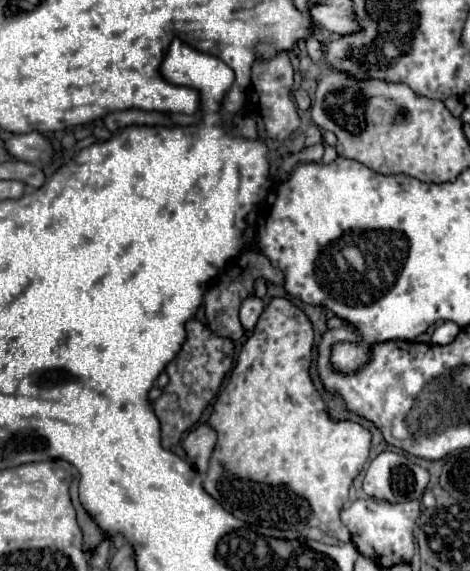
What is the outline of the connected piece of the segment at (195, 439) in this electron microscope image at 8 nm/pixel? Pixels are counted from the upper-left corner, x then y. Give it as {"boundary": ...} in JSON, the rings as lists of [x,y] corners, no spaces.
{"boundary":[[[207,424],[189,432],[187,438],[183,440],[183,450],[199,474],[207,472],[207,464],[209,464],[215,440],[217,440],[217,434]]]}

